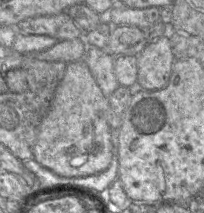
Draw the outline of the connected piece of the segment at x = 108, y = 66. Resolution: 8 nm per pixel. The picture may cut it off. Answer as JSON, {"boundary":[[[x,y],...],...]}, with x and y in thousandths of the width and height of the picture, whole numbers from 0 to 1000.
{"boundary":[[[431,216],[402,277],[426,300],[505,446],[529,460],[588,399],[559,347],[564,268],[505,230]]]}

